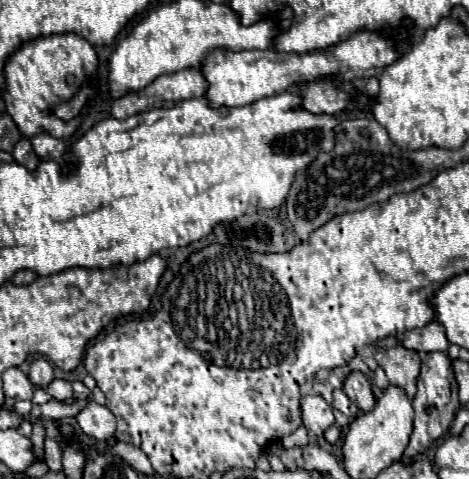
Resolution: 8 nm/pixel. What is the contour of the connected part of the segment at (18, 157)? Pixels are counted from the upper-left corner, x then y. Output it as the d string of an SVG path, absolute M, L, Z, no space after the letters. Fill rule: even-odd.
M20 138L12 150L12 158L18 162L18 164L24 164L28 170L36 168L38 164L38 156L36 152L32 150L32 144L28 138Z

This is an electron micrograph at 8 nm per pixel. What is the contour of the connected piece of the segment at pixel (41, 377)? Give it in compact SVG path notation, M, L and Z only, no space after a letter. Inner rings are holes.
M38 358L38 360L34 360L34 362L32 362L28 378L30 378L30 382L32 382L36 388L46 388L46 386L54 380L52 366L50 366L46 360Z

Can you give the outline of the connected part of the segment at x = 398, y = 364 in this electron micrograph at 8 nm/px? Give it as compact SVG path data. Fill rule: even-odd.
M394 346L388 350L374 348L374 358L380 368L384 368L390 384L402 386L408 394L408 398L414 398L416 394L416 378L420 372L420 358L416 352L406 350L402 346Z

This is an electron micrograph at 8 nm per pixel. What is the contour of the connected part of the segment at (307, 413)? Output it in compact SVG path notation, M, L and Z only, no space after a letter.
M312 394L304 396L300 404L302 404L304 426L308 428L308 432L314 438L320 438L324 434L324 430L334 424L332 406L328 406L322 396L312 396Z

